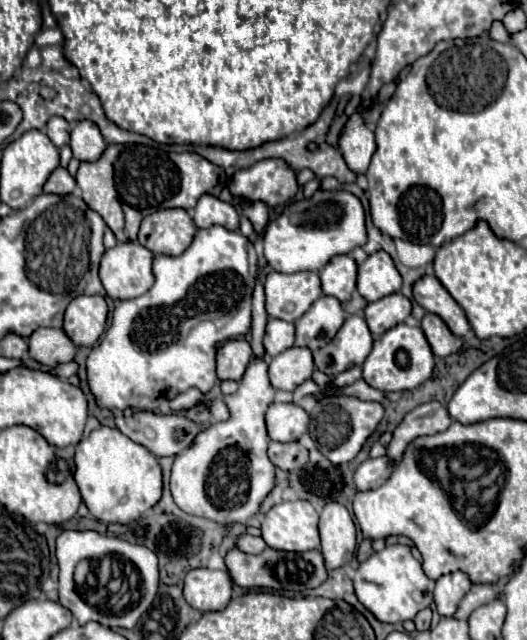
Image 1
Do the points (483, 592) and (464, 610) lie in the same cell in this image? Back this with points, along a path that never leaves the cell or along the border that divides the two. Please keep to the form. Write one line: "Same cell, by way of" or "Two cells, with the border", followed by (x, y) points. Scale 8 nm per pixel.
Same cell, by way of (475, 602)

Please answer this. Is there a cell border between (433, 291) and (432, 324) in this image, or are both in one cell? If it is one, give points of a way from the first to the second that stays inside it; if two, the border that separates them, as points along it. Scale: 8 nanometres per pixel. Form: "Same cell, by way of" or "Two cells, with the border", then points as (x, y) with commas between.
Two cells, with the border (427, 312), (435, 313), (438, 317), (441, 317), (442, 321), (446, 322), (448, 329), (456, 337), (463, 338)

